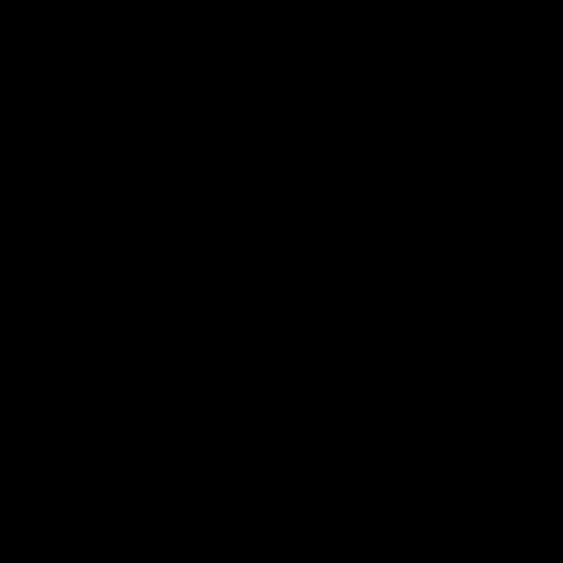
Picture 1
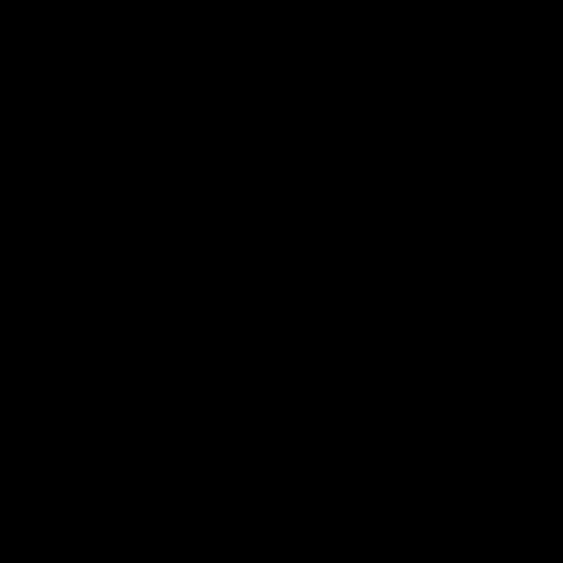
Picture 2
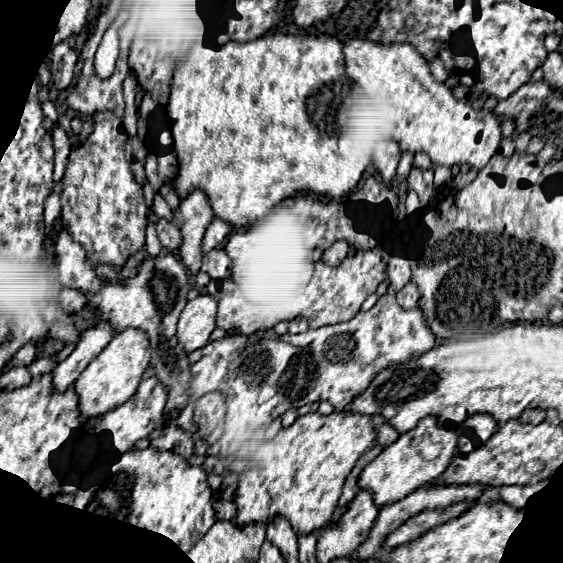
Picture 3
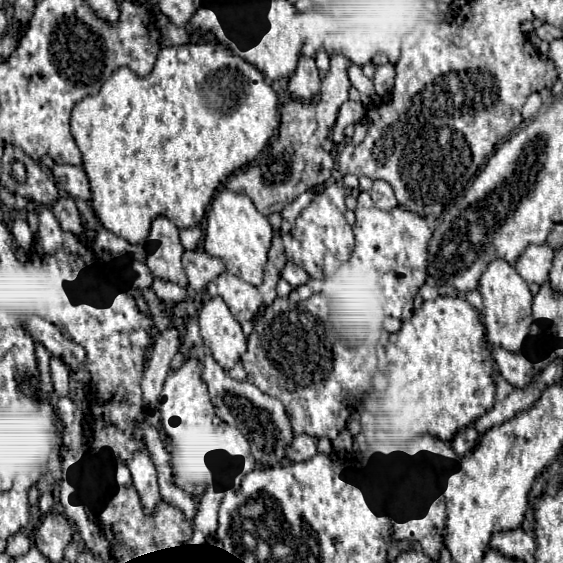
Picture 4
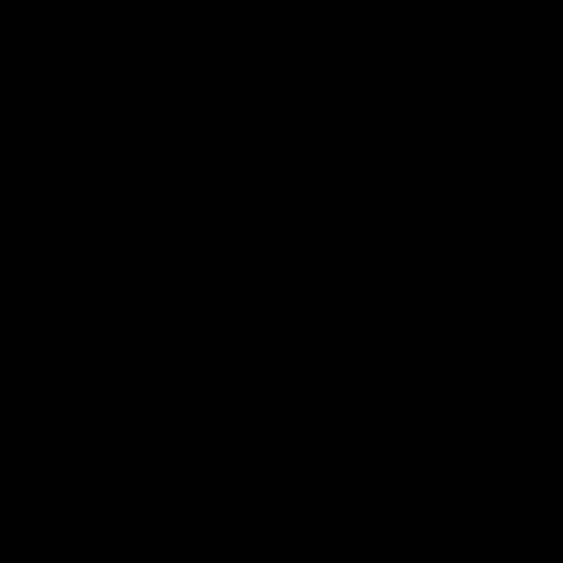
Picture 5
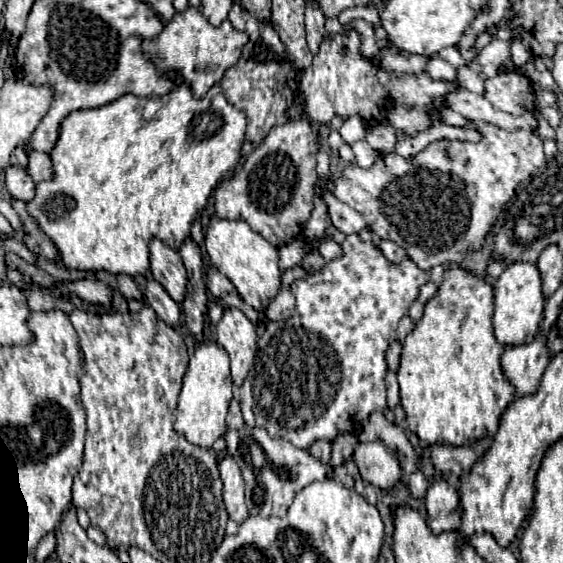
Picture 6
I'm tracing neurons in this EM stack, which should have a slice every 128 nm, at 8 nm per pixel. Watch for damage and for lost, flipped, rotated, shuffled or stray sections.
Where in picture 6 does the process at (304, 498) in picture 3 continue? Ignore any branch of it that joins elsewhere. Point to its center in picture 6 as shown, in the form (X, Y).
(450, 384)

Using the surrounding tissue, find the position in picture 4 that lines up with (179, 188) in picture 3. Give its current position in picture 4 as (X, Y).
(134, 224)

